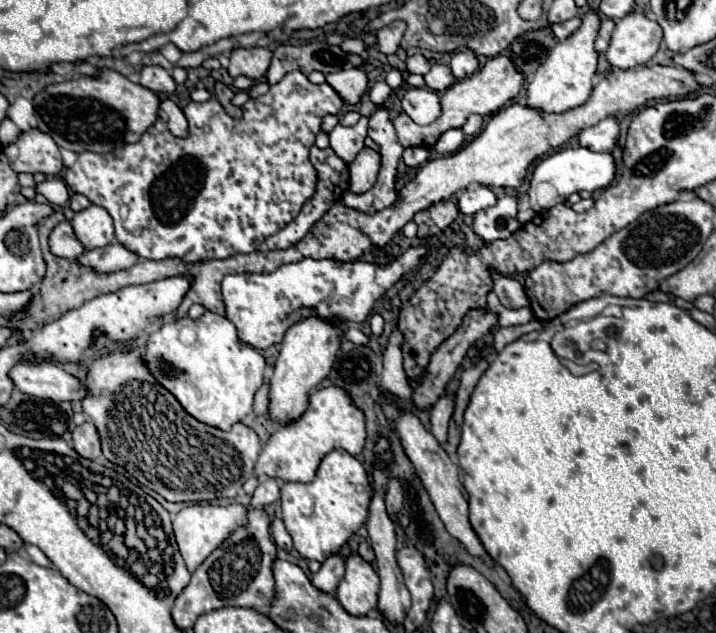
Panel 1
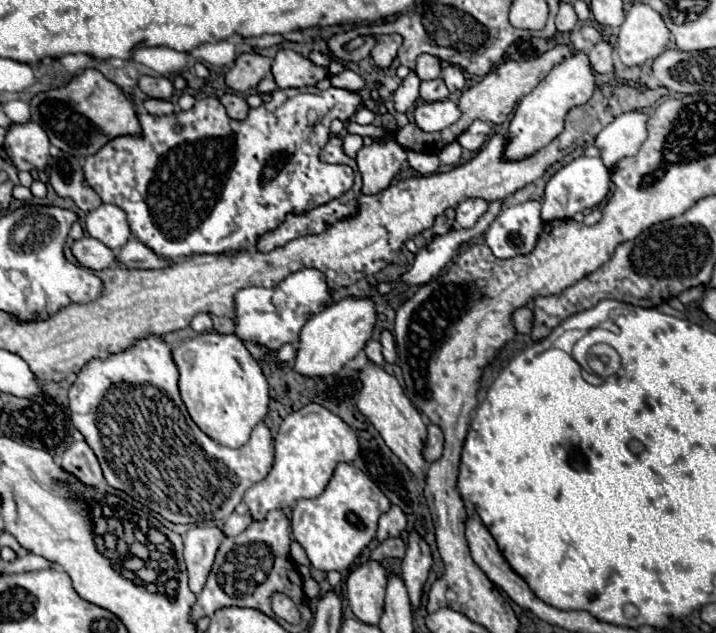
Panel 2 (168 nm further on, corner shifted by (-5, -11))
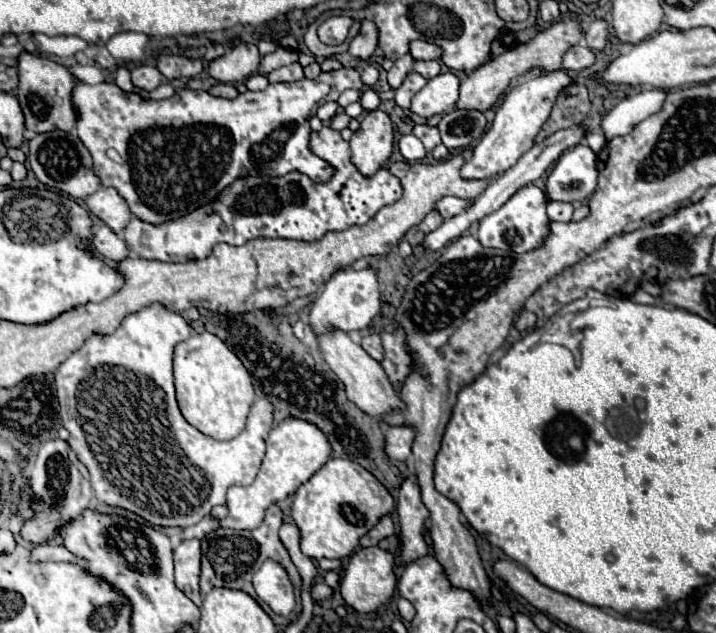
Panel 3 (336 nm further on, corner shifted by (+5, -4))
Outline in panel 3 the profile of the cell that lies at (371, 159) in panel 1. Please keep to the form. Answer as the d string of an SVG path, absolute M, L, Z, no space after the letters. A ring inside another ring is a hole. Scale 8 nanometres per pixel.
M367 111L359 131L353 133L351 141L351 161L363 175L373 175L385 165L393 151L393 127L385 111Z

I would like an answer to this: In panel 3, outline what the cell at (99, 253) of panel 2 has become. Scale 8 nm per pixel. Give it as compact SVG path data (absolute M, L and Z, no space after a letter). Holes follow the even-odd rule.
M99 225L95 229L93 245L101 257L105 257L107 261L113 261L113 263L119 263L129 257L129 249L127 249L125 241L117 233L113 233L113 229L109 229L107 225Z

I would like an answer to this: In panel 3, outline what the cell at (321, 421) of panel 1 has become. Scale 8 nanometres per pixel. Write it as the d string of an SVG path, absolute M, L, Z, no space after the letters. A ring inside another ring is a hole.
M285 419L281 425L273 427L267 437L267 451L255 481L249 487L231 487L227 491L227 517L221 527L231 529L257 529L261 525L265 509L281 499L287 499L297 491L313 473L317 473L323 463L331 457L331 447L323 431L303 419Z

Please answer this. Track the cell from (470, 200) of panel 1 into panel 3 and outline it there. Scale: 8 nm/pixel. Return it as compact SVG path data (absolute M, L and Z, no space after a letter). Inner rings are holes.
M441 197L435 205L435 209L441 213L443 219L451 219L451 217L459 215L465 207L467 207L467 201L459 199L459 197Z

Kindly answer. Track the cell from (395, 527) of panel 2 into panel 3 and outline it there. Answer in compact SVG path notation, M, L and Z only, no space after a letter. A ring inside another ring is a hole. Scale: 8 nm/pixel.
M385 515L363 539L361 539L361 547L371 547L371 545L377 545L381 539L389 537L395 533L395 527L393 527L393 521L389 515Z

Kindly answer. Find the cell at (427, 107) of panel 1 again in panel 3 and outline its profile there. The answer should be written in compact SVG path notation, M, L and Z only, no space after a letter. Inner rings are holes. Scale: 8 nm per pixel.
M445 71L429 79L427 85L413 97L411 111L429 119L433 115L453 111L457 99L459 99L459 77L451 71Z

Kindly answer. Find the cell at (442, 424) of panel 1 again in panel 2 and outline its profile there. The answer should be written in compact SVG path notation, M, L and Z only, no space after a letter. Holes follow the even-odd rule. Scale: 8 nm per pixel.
M429 424L427 430L429 430L429 436L425 444L425 458L427 462L435 462L443 454L443 430L437 424Z

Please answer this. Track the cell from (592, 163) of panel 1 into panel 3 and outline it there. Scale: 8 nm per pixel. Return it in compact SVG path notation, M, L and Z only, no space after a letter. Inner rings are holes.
M589 145L567 149L547 179L547 197L553 201L583 201L597 187L597 155Z

